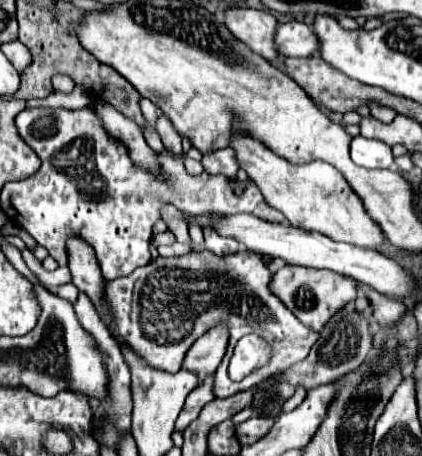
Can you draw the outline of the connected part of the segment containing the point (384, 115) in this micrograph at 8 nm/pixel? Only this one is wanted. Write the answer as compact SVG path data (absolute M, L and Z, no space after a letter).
M368 103L368 109L370 109L370 113L372 113L378 121L382 121L382 123L392 123L394 117L396 117L396 111L394 111L394 109L384 107L384 105L378 105L378 103Z

